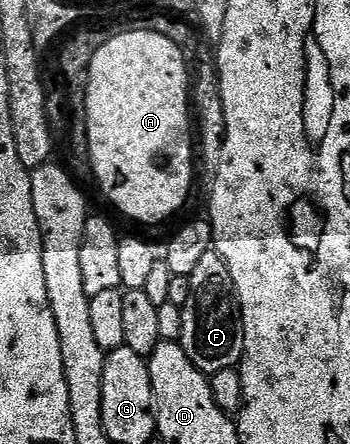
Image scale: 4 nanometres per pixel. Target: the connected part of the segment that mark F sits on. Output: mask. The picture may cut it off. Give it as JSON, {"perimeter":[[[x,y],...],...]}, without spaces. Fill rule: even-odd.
{"perimeter":[[[209,251],[199,260],[198,267],[189,277],[189,287],[189,299],[179,314],[180,346],[186,351],[190,363],[205,375],[235,370],[244,358],[244,322],[240,319],[234,279],[219,253]]]}

